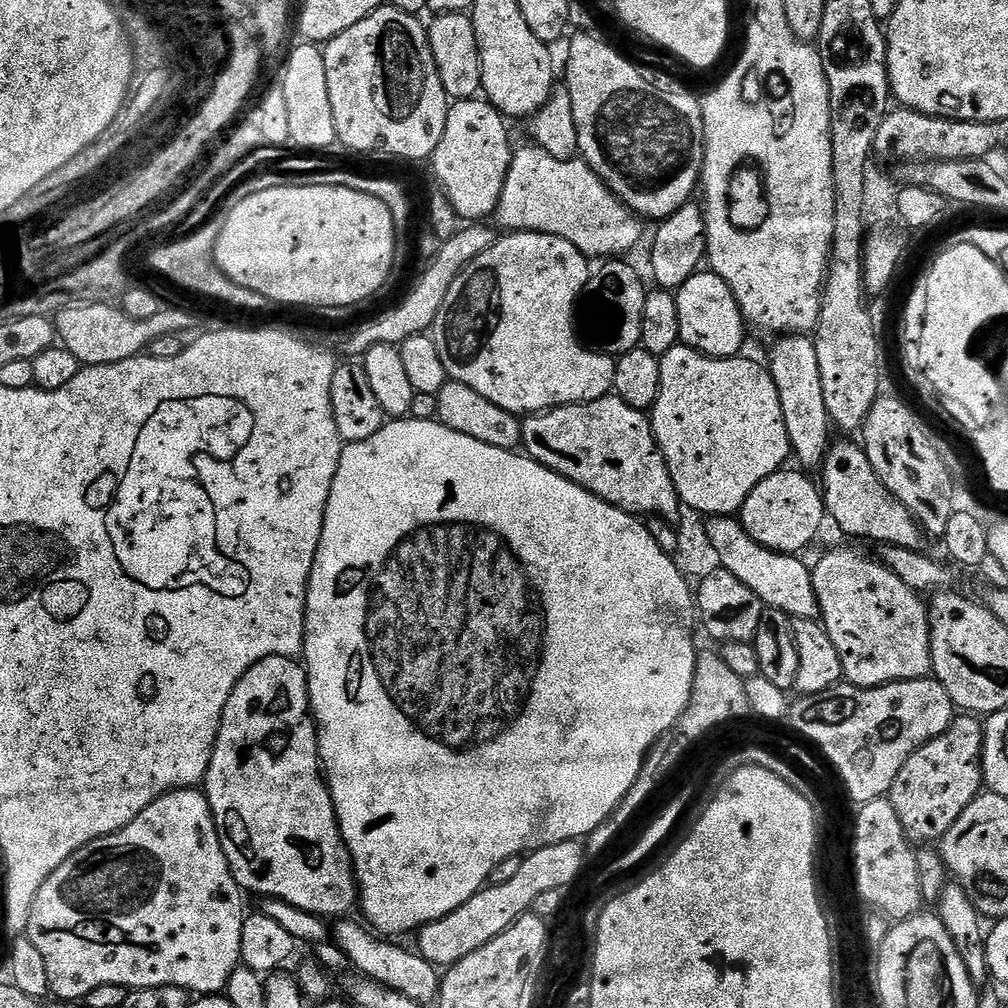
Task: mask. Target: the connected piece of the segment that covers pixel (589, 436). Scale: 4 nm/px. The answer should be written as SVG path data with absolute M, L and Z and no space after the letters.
M618 395L523 417L522 448L542 466L590 490L610 506L618 506L637 518L658 515L673 522L679 518L680 495L656 444L649 413L622 402Z

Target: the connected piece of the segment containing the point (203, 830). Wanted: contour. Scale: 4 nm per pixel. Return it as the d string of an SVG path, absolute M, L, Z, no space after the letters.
M199 787L178 788L175 792L168 792L150 802L150 806L146 806L146 810L142 810L142 814L138 814L138 818L134 818L134 822L130 822L122 830L82 846L70 858L66 858L66 862L62 862L62 866L58 866L58 870L54 870L54 874L50 874L46 882L42 882L42 890L38 890L32 908L26 913L26 936L42 954L43 961L46 962L46 973L49 975L51 995L56 995L60 1000L83 1001L90 990L98 990L98 986L122 986L129 990L178 986L185 988L190 994L211 996L223 993L230 982L230 976L236 968L241 967L242 926L246 915L244 899L245 893L234 878L222 850L216 820L212 816L212 807L207 796Z

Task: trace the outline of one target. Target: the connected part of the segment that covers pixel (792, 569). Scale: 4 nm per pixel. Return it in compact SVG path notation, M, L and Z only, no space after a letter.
M710 516L705 526L710 542L714 544L721 558L721 568L730 570L738 582L743 582L758 594L765 608L782 610L793 618L820 620L818 594L814 594L812 568L800 561L801 557L786 552L775 552L750 538L736 516Z

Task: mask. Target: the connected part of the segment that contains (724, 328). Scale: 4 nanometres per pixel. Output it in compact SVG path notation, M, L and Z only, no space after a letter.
M697 270L674 292L678 302L680 343L707 356L726 358L741 355L746 321L730 286L711 270Z

